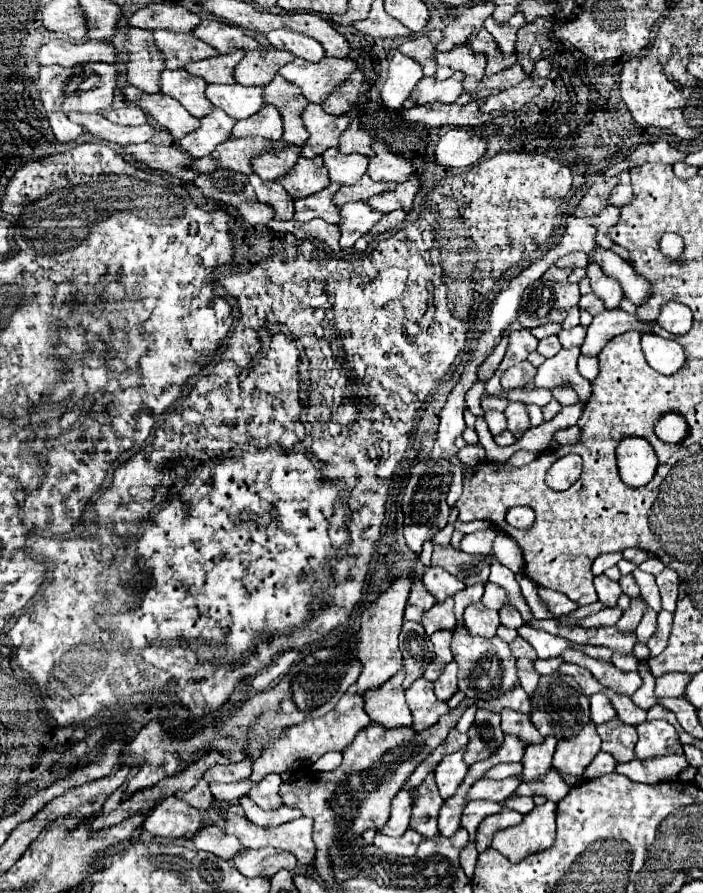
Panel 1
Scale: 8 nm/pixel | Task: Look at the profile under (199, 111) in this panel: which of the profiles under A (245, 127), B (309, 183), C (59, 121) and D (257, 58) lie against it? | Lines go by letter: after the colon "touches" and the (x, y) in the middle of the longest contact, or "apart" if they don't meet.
A: apart
B: apart
C: apart
D: apart

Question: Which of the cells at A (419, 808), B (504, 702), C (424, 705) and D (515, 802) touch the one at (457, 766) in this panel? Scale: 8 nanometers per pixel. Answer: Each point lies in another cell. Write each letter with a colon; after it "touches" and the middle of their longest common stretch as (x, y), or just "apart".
A: touches (437, 786)
B: apart
C: apart
D: apart

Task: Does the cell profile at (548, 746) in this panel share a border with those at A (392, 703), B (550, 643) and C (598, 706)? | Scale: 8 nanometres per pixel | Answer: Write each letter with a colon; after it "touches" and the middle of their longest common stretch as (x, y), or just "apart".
A: apart
B: apart
C: apart

